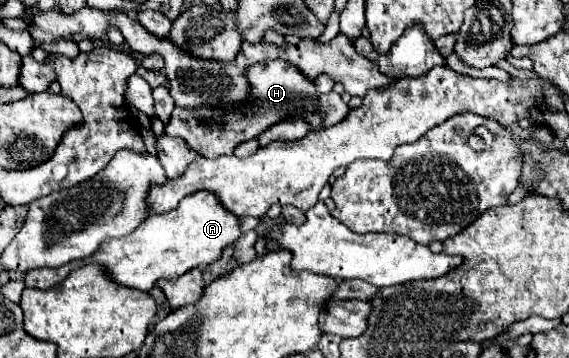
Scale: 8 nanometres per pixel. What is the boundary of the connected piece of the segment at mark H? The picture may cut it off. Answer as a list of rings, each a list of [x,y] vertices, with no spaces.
[[[272,60],[264,64],[256,64],[248,68],[248,80],[252,84],[252,100],[250,108],[240,110],[226,110],[226,108],[174,108],[170,124],[166,126],[166,134],[184,138],[200,156],[206,158],[218,158],[218,156],[230,156],[234,154],[234,148],[246,140],[258,138],[266,128],[272,124],[302,116],[312,130],[320,130],[332,124],[338,124],[344,120],[342,116],[348,114],[348,106],[342,102],[338,92],[322,94],[316,90],[316,86],[302,76],[294,66],[290,66],[284,60]]]

